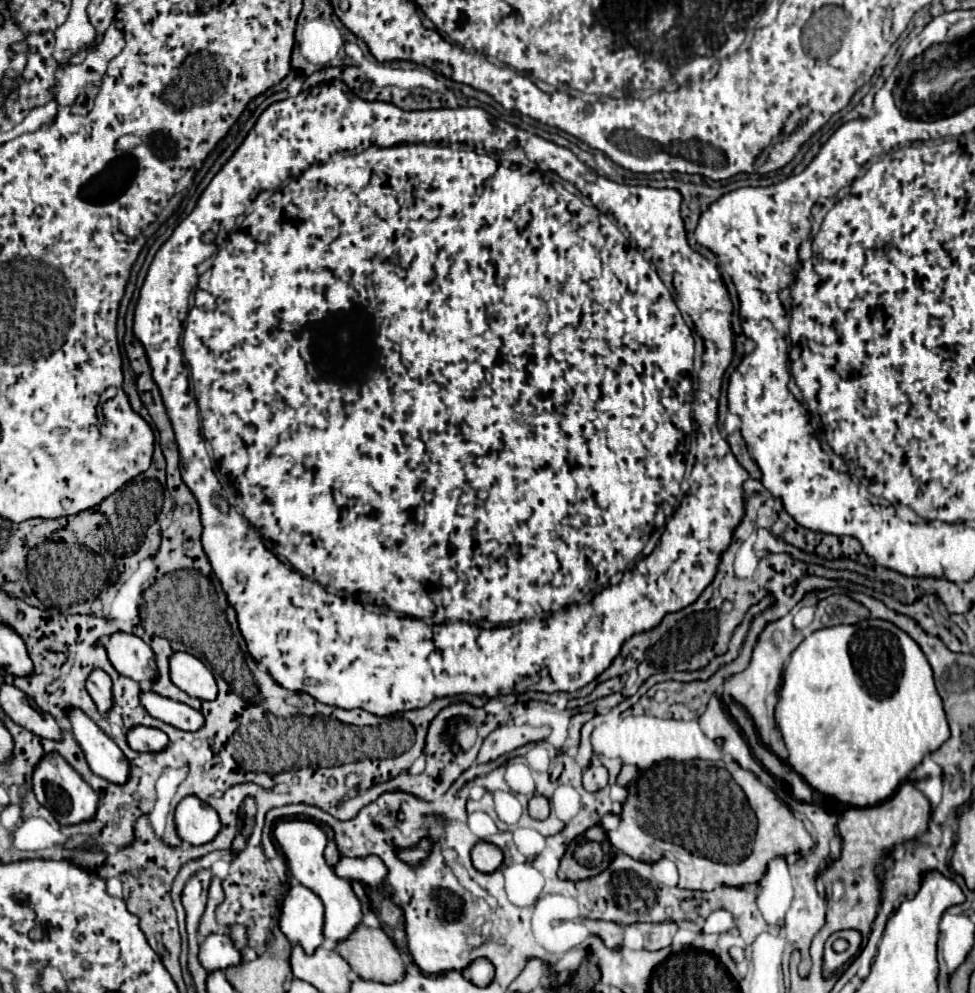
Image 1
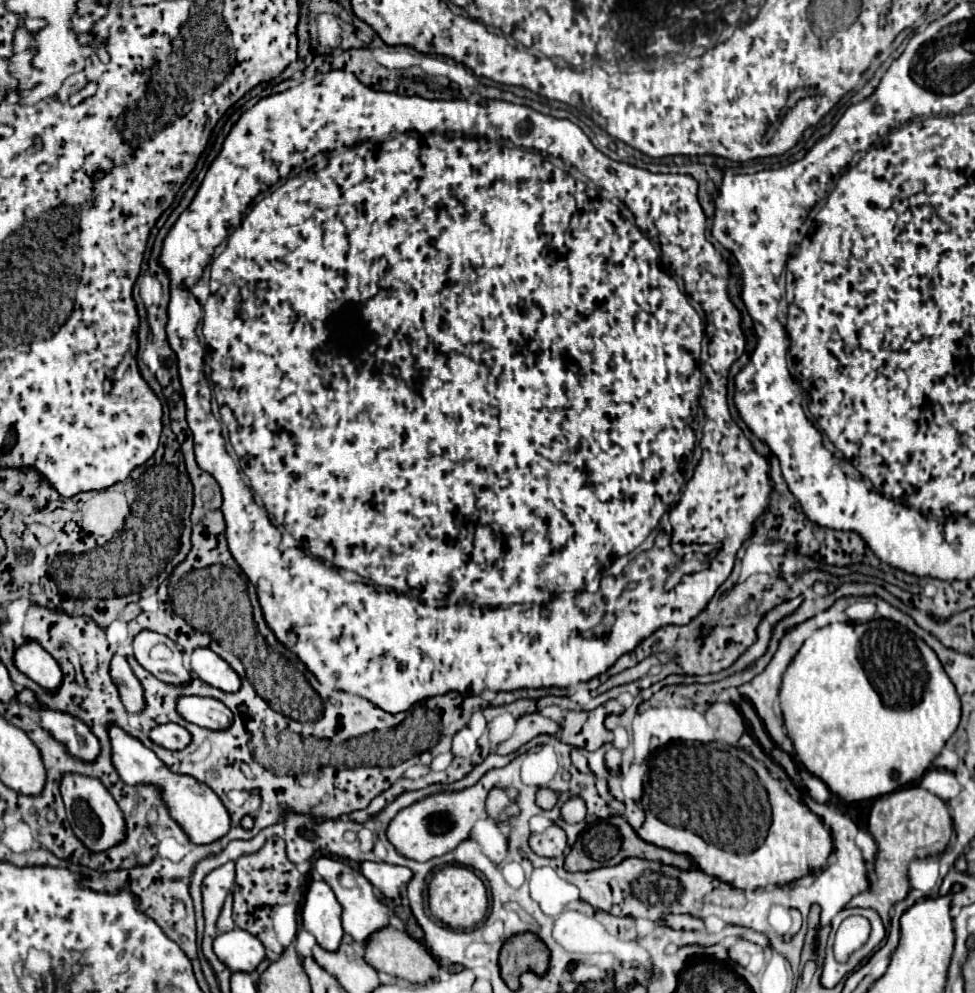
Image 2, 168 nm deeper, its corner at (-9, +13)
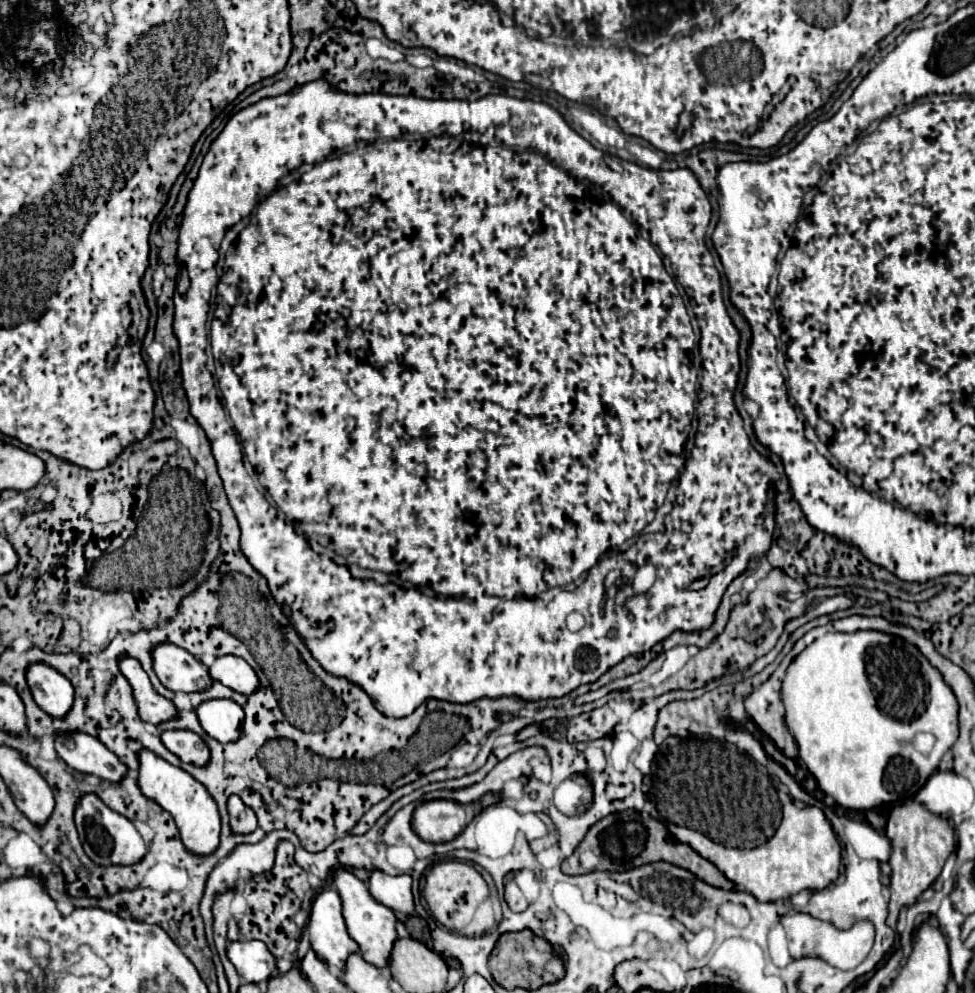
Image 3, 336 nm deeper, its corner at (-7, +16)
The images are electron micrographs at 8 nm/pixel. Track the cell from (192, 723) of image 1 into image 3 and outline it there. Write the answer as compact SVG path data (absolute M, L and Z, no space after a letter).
M205 700L195 708L195 714L211 738L219 742L239 738L243 710L233 700Z

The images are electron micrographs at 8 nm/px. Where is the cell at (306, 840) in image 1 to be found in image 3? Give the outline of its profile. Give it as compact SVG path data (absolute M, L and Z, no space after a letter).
M337 868L335 870L335 876L333 876L333 884L343 900L343 918L345 918L345 924L347 924L347 930L349 930L349 936L359 944L359 954L369 962L369 964L375 964L379 968L387 966L387 956L389 956L389 950L393 948L393 942L397 938L397 932L395 932L395 914L391 908L383 906L381 902L377 902L367 884L363 880L359 880L351 870L347 868Z

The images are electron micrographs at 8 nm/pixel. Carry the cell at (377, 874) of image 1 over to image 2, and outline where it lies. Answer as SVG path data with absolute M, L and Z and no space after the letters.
M361 863L361 873L371 881L375 889L381 891L385 899L397 899L401 889L413 879L413 873L407 867L389 865L389 863Z

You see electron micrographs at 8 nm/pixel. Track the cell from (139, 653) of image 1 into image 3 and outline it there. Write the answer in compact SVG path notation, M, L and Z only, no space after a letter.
M155 644L151 658L157 678L165 688L173 692L199 692L203 688L209 688L213 682L207 666L175 644Z

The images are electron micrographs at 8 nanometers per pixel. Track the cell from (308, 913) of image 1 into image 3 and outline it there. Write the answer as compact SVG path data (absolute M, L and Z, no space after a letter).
M323 888L313 900L307 932L315 954L339 970L343 970L351 952L359 952L359 946L347 934L341 916L341 898L333 888Z

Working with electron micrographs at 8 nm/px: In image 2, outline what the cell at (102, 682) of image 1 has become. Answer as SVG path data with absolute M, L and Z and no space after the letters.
M115 655L111 661L111 677L119 687L119 695L129 713L141 713L145 709L145 697L141 681L133 675L131 665L125 657Z

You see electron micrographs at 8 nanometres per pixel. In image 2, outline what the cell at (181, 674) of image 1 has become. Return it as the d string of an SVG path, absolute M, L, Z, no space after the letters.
M195 649L193 651L191 671L197 673L199 679L203 679L205 683L209 683L221 691L237 693L241 689L239 675L233 671L233 667L227 661L223 661L211 649Z

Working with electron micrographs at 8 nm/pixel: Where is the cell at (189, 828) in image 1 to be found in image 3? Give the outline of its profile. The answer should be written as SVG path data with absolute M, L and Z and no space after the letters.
M145 748L139 750L137 760L139 760L137 784L143 796L147 796L149 800L155 800L163 810L167 810L173 816L185 848L199 856L215 852L215 848L219 846L221 816L219 816L217 802L207 792L207 788L203 788L203 784L195 780L191 774L187 774L183 768L169 764L167 760L163 760L151 750L145 750Z

